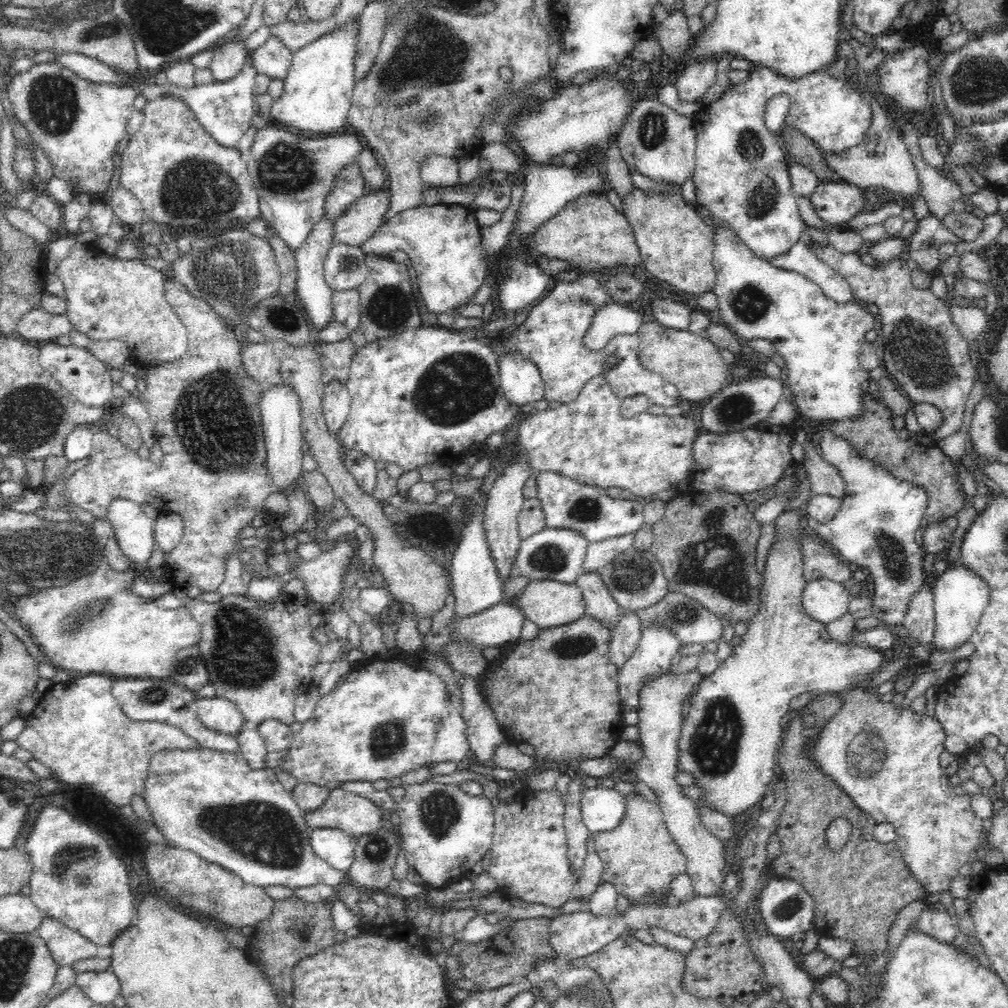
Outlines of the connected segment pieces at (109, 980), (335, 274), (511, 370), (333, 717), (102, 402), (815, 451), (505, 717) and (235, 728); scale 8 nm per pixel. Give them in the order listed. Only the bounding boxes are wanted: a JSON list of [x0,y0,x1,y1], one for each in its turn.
[[75,969,121,1004],[323,238,368,291],[500,354,545,406],[278,654,471,787],[39,342,116,407],[800,439,846,498],[481,614,627,762],[197,698,246,736]]

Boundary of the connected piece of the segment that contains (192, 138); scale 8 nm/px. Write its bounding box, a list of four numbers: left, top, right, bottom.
[119,96,260,228]

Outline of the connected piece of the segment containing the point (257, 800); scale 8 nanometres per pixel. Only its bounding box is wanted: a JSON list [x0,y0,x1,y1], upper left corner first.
[142,747,351,890]

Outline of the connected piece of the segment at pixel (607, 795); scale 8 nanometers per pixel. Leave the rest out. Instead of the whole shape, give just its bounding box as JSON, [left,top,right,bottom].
[580,788,626,833]

